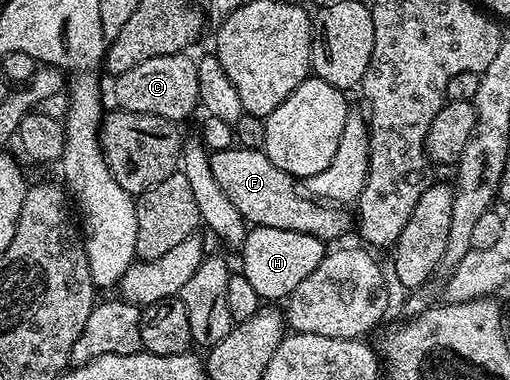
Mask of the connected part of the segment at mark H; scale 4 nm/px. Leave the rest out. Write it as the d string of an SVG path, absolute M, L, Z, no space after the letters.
M254 225L245 232L244 243L239 246L238 253L241 265L239 268L244 277L250 279L254 291L258 291L265 302L276 303L279 297L288 299L295 288L322 263L326 245L309 233Z

